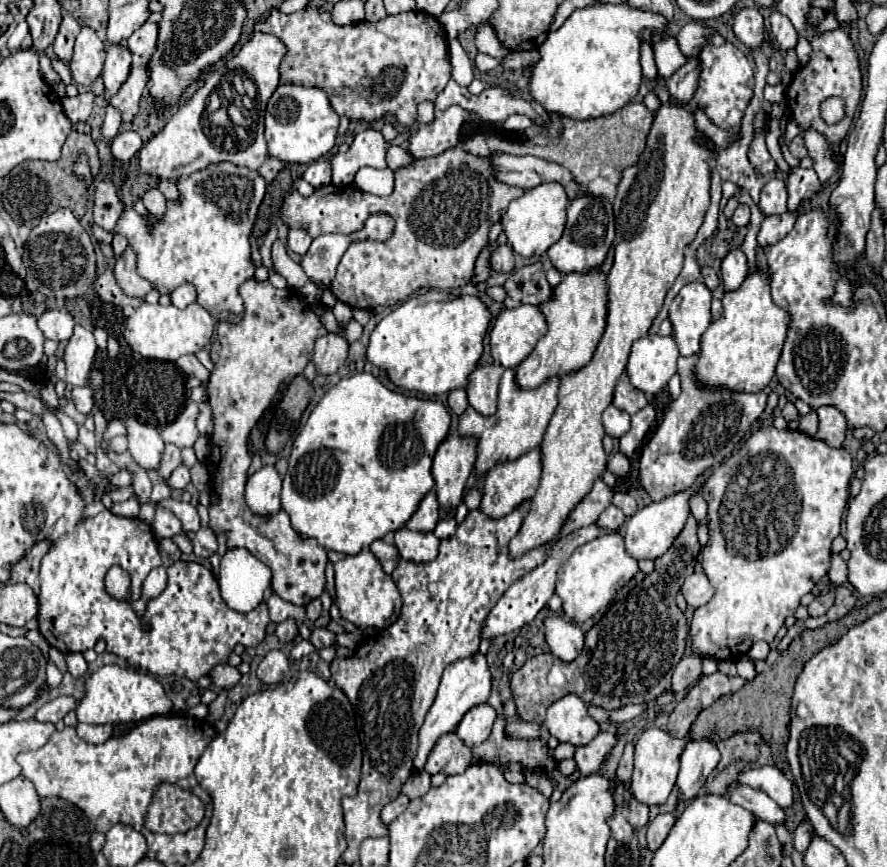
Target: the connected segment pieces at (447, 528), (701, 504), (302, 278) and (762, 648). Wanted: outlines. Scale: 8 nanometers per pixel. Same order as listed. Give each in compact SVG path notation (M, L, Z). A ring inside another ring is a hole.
M446 515L446 517L442 517L438 523L436 523L436 527L434 527L434 535L438 537L438 539L448 539L448 537L452 537L454 533L456 533L456 519L452 517L452 515Z
M696 493L690 499L690 511L692 511L692 515L694 515L694 519L698 523L702 523L706 519L706 501L704 501L704 497L700 493Z
M276 239L272 245L272 269L274 269L274 273L282 275L288 281L290 289L300 289L308 281L304 269L288 257L286 247L280 239Z
M756 641L756 643L750 647L748 655L750 655L752 659L766 659L768 651L770 651L770 647L768 647L766 641Z

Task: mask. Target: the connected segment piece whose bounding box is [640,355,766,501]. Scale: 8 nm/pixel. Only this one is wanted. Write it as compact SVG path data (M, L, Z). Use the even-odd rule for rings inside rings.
M698 355L678 359L678 375L682 379L682 393L672 401L662 425L640 457L640 483L652 497L660 501L666 495L678 493L696 483L708 467L720 465L738 447L750 425L762 415L766 407L766 393L730 393L700 389L694 381L694 365Z

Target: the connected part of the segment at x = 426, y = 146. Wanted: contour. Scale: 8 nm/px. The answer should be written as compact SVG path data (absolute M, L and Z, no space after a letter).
M450 107L444 113L438 113L432 123L418 125L408 137L408 153L412 157L436 157L446 149L456 147L464 117L464 109Z

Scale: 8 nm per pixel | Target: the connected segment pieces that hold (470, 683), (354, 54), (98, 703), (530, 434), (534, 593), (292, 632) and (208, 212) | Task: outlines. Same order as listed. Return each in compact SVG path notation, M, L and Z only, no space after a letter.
M474 653L470 657L464 657L462 661L454 661L444 669L436 701L430 707L426 721L420 729L420 745L418 745L418 755L414 759L414 767L418 771L424 767L426 757L432 751L438 737L448 733L448 731L454 731L468 709L472 709L474 705L486 703L488 697L490 697L490 689L492 689L492 673L490 673L490 667L488 667L488 659L482 653Z
M302 9L292 15L272 11L270 17L264 23L256 23L254 29L276 35L288 47L288 53L280 65L280 77L284 83L322 87L334 111L350 119L374 121L386 113L392 113L404 127L410 127L416 121L416 105L420 101L434 101L434 97L438 97L438 93L442 93L446 83L452 79L446 33L436 17L422 11L388 15L378 23L362 21L350 27L334 25L330 13L320 13L318 9Z
M104 665L98 671L94 671L86 679L84 695L76 707L78 721L90 725L134 723L156 715L166 715L170 711L172 711L172 701L168 699L164 687L156 681L156 677L136 671L132 667L118 667L118 665Z
M506 369L502 377L502 385L500 385L498 411L492 417L482 417L472 407L468 407L460 415L460 427L458 427L460 435L478 437L478 451L476 451L478 473L486 473L498 461L516 459L542 443L550 417L554 415L554 409L558 407L558 385L560 385L560 379L550 377L534 389L522 389L516 383L516 371Z
M588 525L588 527L582 527L578 531L572 531L570 535L562 537L558 543L552 545L552 551L550 551L550 557L546 559L544 565L536 567L534 571L526 573L524 577L520 577L518 581L514 581L506 591L504 595L498 599L498 603L494 605L494 609L490 611L486 623L484 623L484 629L482 629L482 637L498 637L498 635L504 635L504 633L512 633L516 629L522 629L524 625L528 625L536 613L546 605L546 601L552 597L554 593L554 585L556 585L556 571L560 569L560 565L570 557L570 553L584 545L586 541L592 541L594 537L600 537L602 533L620 533L620 531L610 531L610 529L604 529L604 527L598 527L598 525Z
M282 621L282 623L276 627L276 637L278 637L282 643L292 641L296 635L298 635L298 625L296 625L296 621Z
M220 163L210 165L202 171L196 171L184 179L178 179L178 191L180 191L180 203L168 203L168 211L162 221L154 221L154 231L148 233L144 219L134 211L126 209L116 225L118 233L124 233L128 243L134 247L138 257L138 275L148 279L162 295L170 295L178 285L192 283L198 291L198 303L216 317L216 319L228 319L238 321L242 315L242 299L238 295L238 287L254 277L254 265L250 261L250 233L252 225L256 221L258 207L266 193L266 179L252 169L238 167L234 163Z

